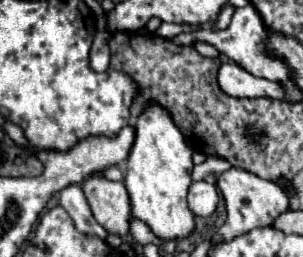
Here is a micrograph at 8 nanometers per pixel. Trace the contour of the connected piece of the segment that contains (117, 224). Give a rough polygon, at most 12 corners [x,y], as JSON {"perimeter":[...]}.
{"perimeter":[[92,174],[84,196],[110,234],[130,232],[124,182]]}

